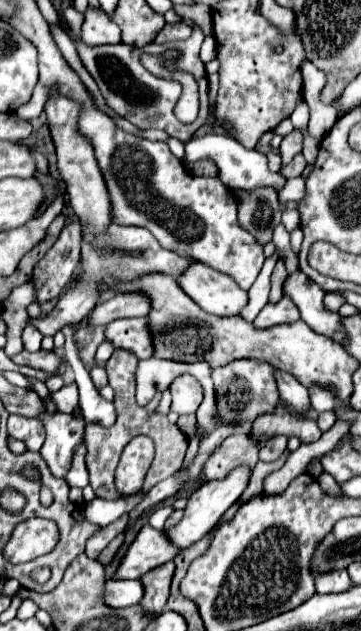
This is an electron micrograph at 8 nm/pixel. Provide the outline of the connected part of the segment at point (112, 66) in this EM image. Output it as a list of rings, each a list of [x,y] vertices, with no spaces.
[[[60,16],[60,28],[62,28],[62,30],[70,36],[70,40],[74,42],[82,64],[86,66],[86,70],[90,72],[90,76],[96,80],[96,84],[98,84],[102,96],[106,98],[108,106],[110,106],[114,112],[118,112],[120,116],[124,116],[128,122],[132,122],[132,124],[138,126],[138,128],[164,130],[164,132],[168,132],[170,136],[178,138],[180,142],[188,142],[188,140],[196,134],[196,130],[200,130],[200,128],[204,126],[204,122],[206,122],[206,118],[208,118],[208,114],[210,114],[210,106],[208,106],[208,80],[206,80],[206,98],[202,98],[202,102],[200,102],[200,114],[198,114],[198,118],[196,118],[192,124],[182,124],[178,118],[174,118],[174,112],[172,112],[172,108],[174,108],[174,104],[176,104],[176,100],[178,100],[178,96],[180,96],[180,90],[182,90],[180,84],[178,84],[176,80],[162,80],[162,78],[152,76],[150,72],[146,72],[146,70],[142,68],[142,64],[138,62],[140,52],[144,52],[144,50],[138,50],[138,48],[134,48],[134,46],[126,46],[126,44],[122,44],[122,42],[120,42],[120,44],[106,44],[106,46],[86,46],[82,40],[78,40],[74,34],[70,34],[70,28],[66,26],[66,22],[64,22],[62,16]]]

